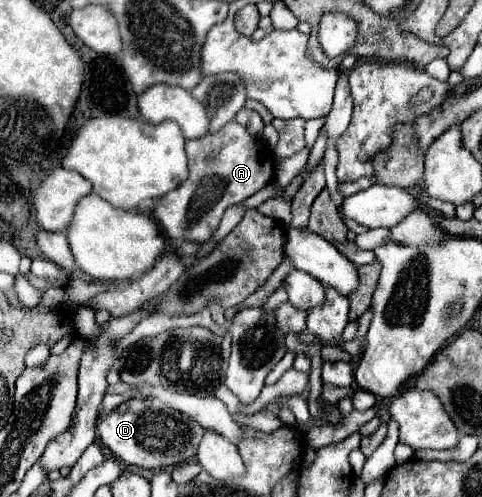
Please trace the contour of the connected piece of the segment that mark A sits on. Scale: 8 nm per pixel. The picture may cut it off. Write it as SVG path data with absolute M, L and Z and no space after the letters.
M229 121L221 131L209 133L207 137L201 137L197 141L187 141L187 157L189 157L189 179L177 187L175 191L169 191L159 199L159 205L155 209L155 215L165 229L169 239L187 239L187 241L207 241L213 231L217 229L223 213L227 207L237 205L257 193L261 187L265 187L273 175L275 175L275 157L271 149L263 147L265 141L251 137L245 125L239 125L237 121Z

